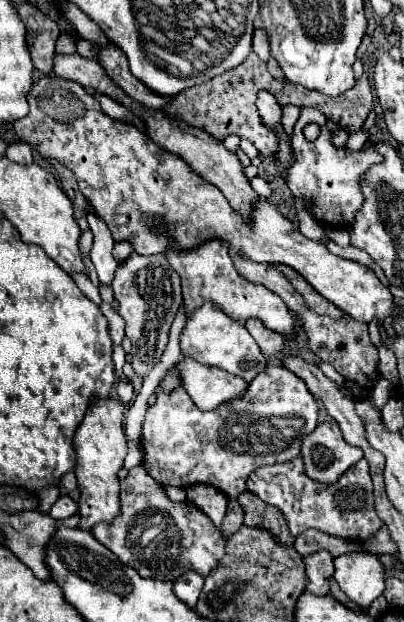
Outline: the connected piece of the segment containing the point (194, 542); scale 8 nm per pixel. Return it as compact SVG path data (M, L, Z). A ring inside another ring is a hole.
M135 466L127 478L121 480L121 514L111 522L99 522L91 528L93 536L107 546L123 564L135 568L143 578L157 578L175 582L183 572L197 570L203 578L225 556L225 538L215 530L213 522L189 500L171 502L161 486L147 474L145 468ZM145 528L155 528L153 540L143 548Z

